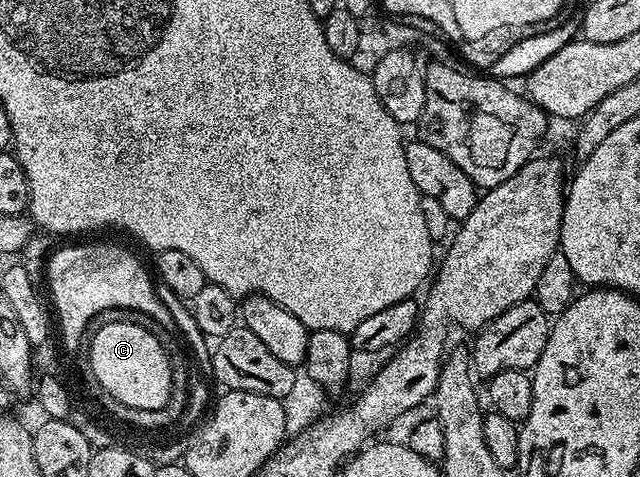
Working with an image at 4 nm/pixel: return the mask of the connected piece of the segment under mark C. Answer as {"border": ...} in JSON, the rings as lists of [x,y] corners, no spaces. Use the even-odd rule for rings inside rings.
{"border":[[[130,323],[108,324],[93,338],[90,360],[90,376],[95,376],[96,383],[100,385],[99,389],[111,395],[113,399],[128,405],[129,408],[145,411],[165,407],[171,391],[170,359],[162,349],[161,343],[144,328]]]}

